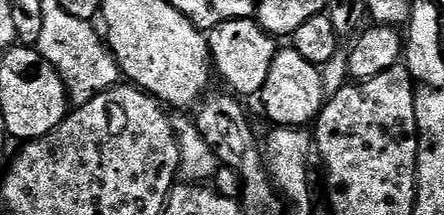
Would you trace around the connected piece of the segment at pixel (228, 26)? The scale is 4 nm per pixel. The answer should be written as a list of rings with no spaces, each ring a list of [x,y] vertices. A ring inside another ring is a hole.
[[[255,17],[230,18],[207,31],[207,36],[215,73],[220,73],[228,81],[227,89],[236,96],[259,95],[266,84],[266,76],[270,76],[270,64],[274,64],[278,49],[277,39],[268,34]]]

